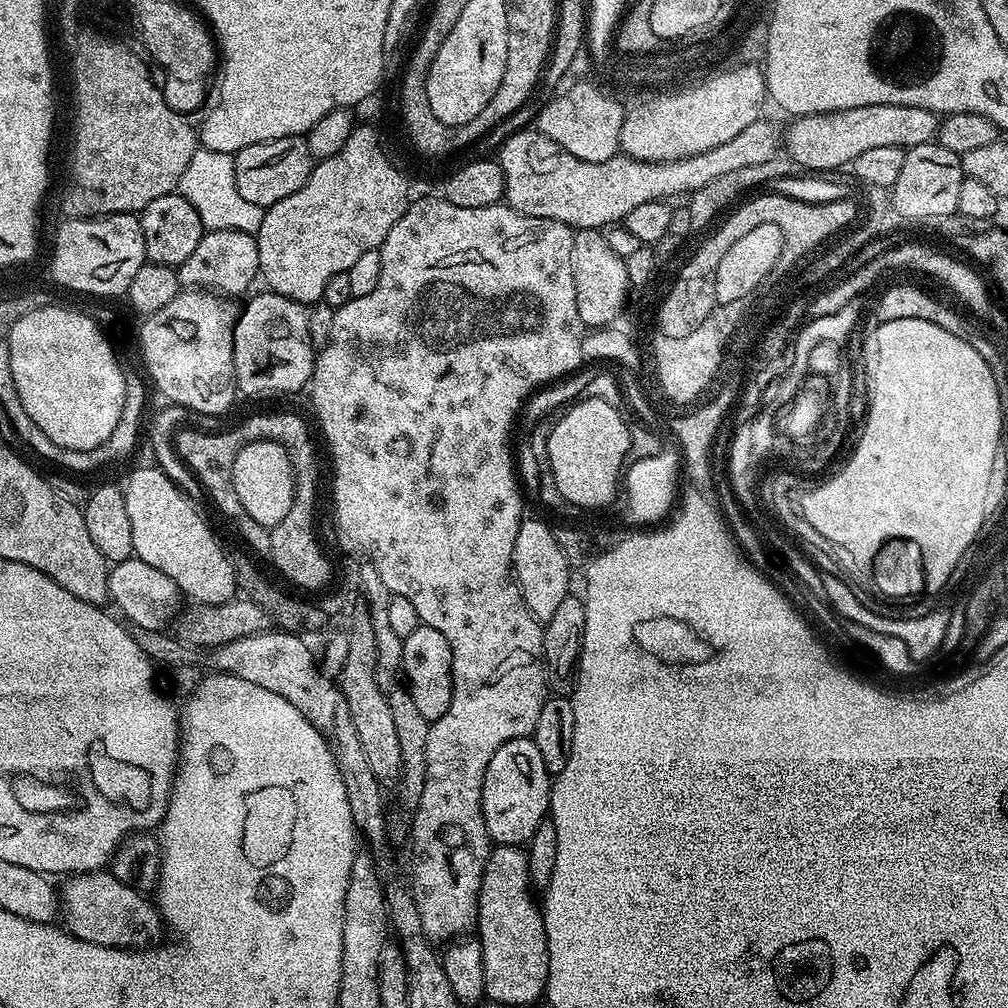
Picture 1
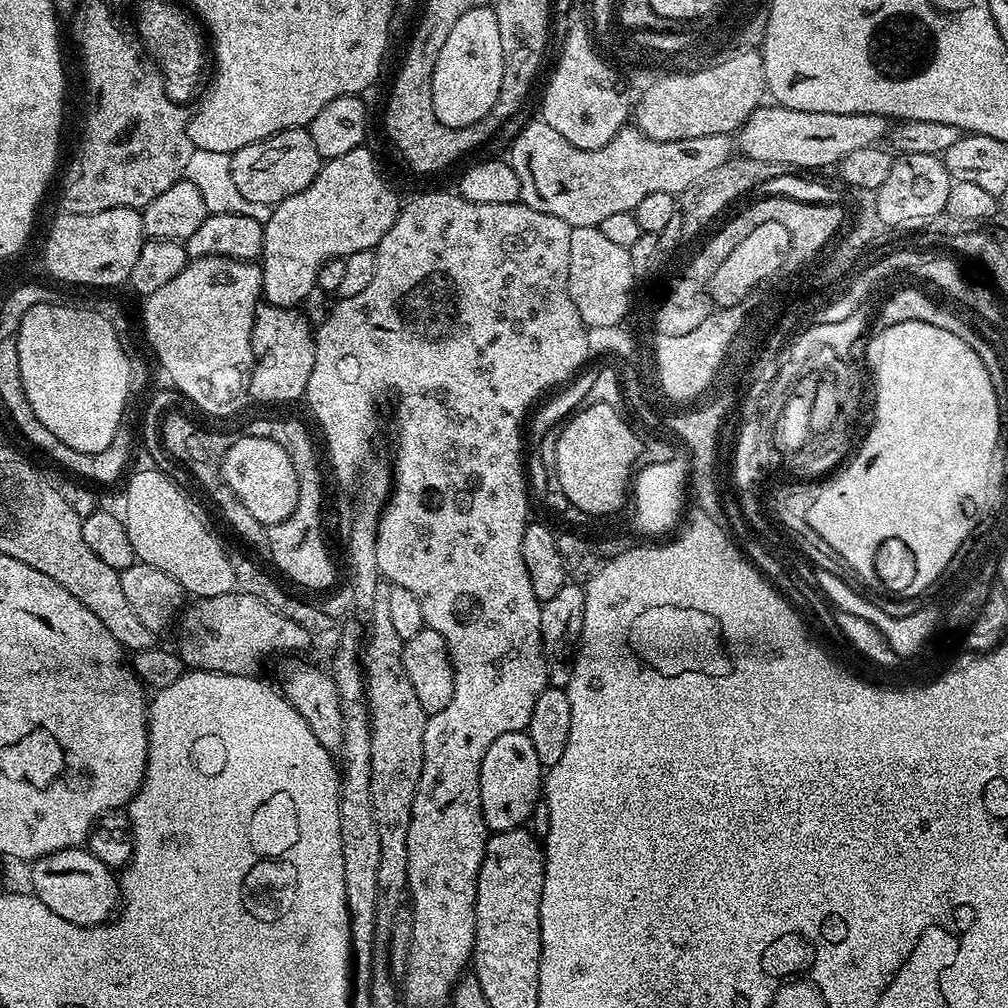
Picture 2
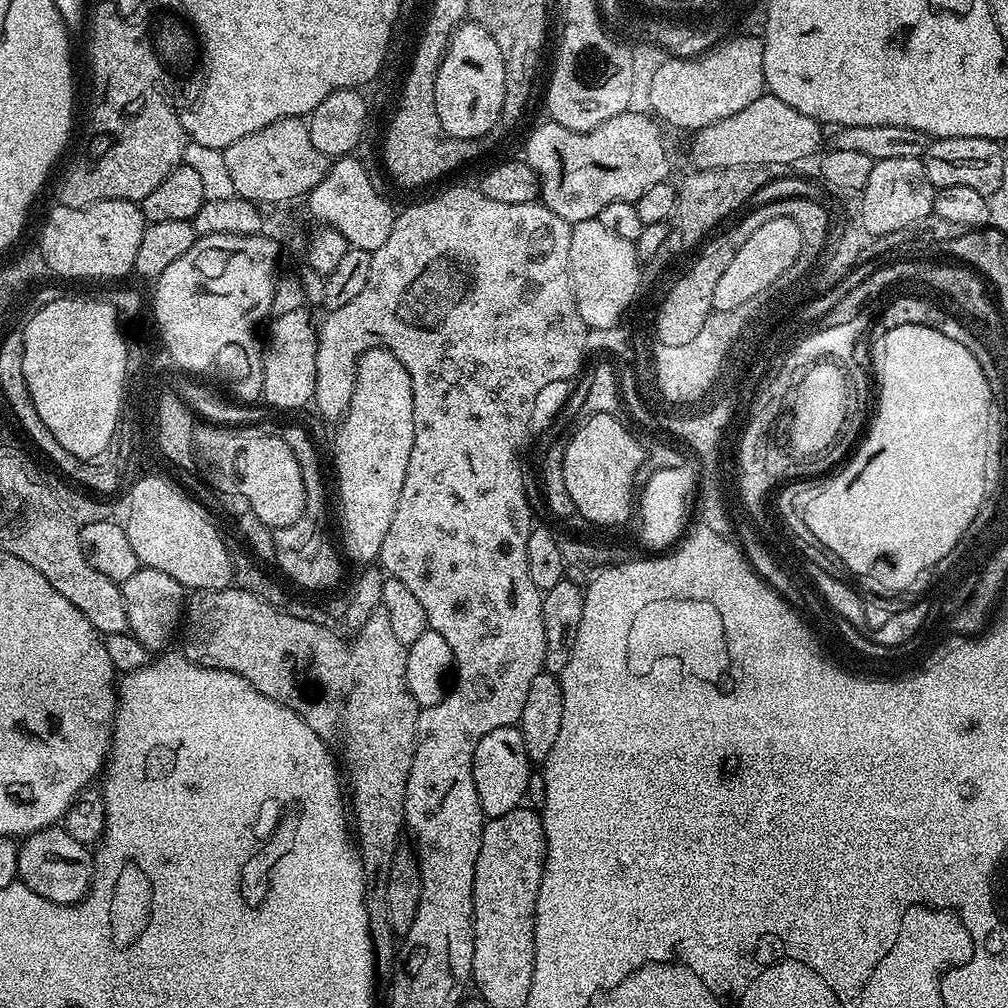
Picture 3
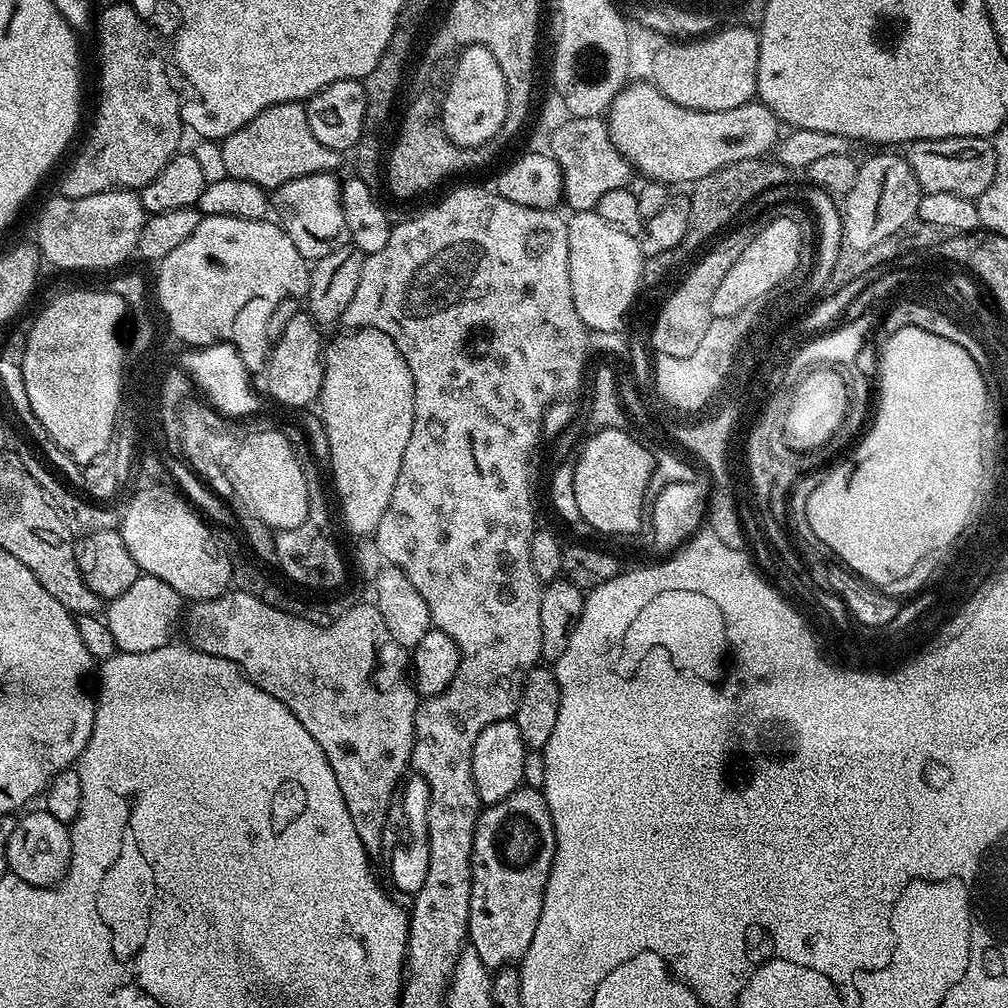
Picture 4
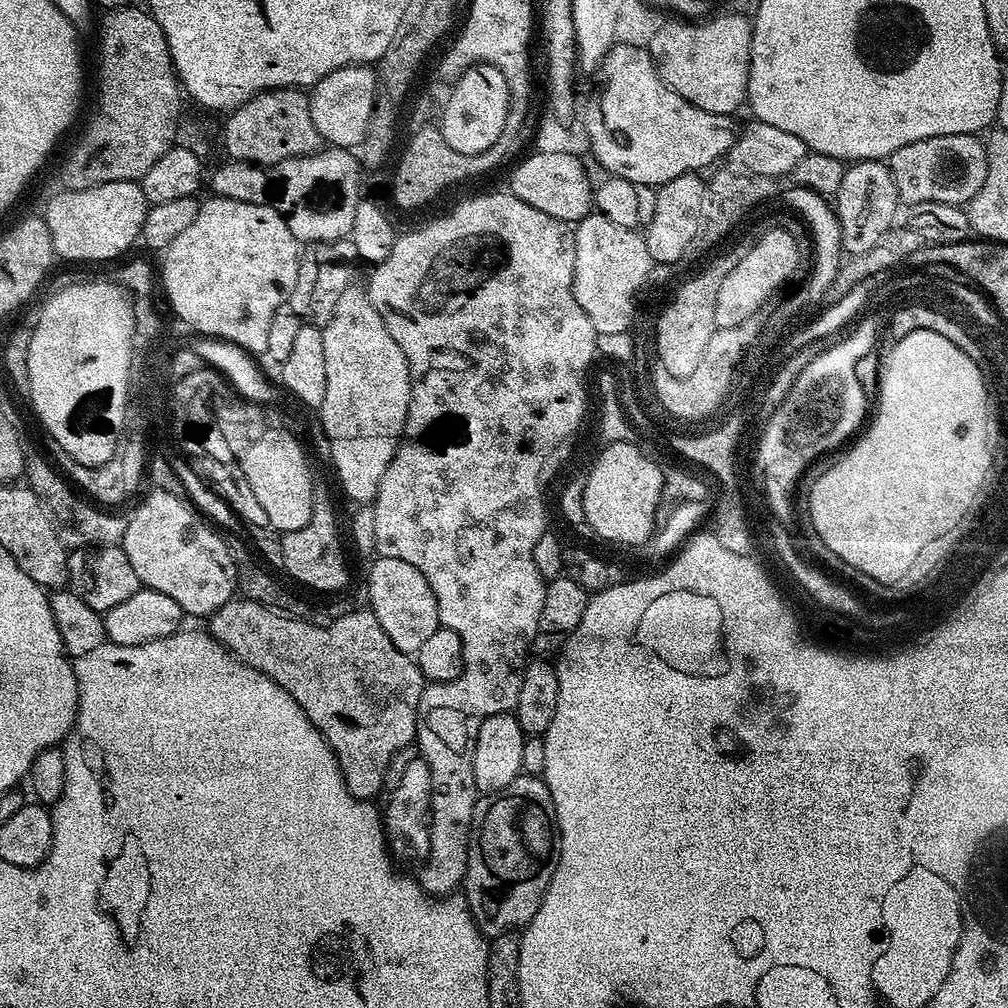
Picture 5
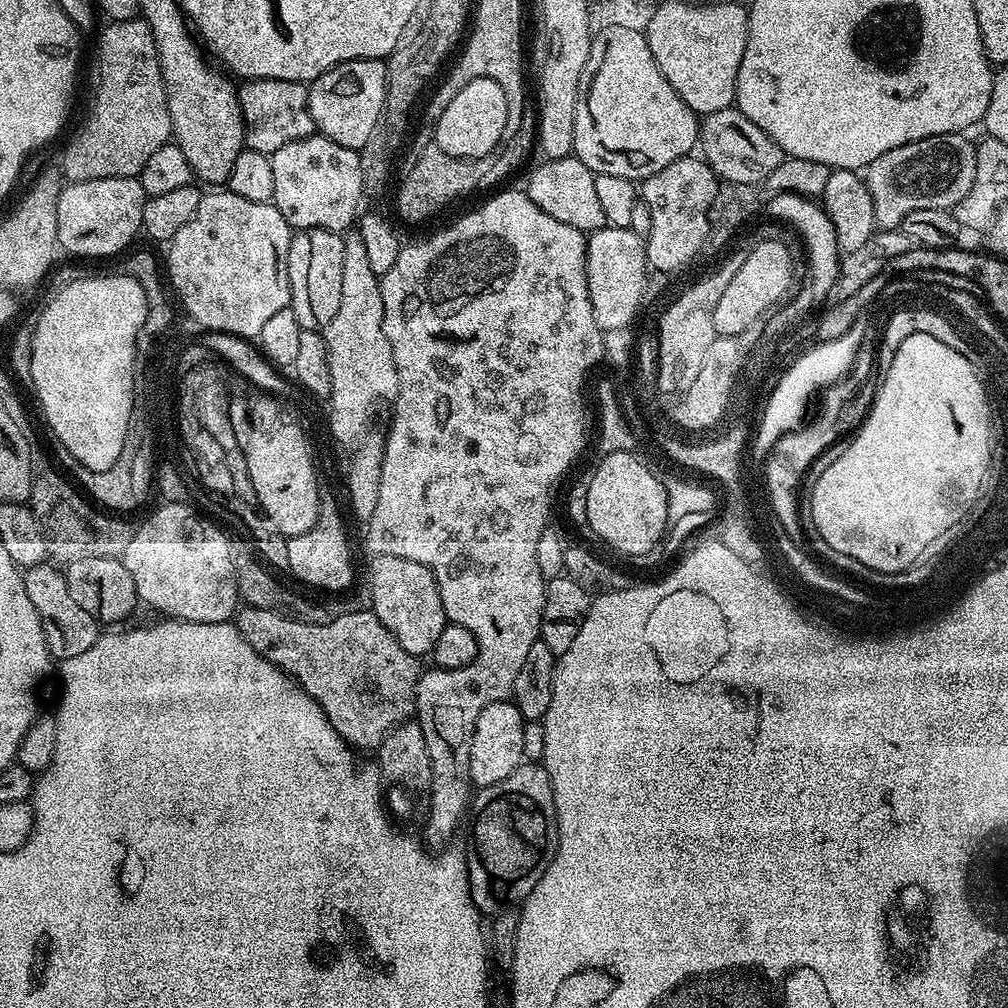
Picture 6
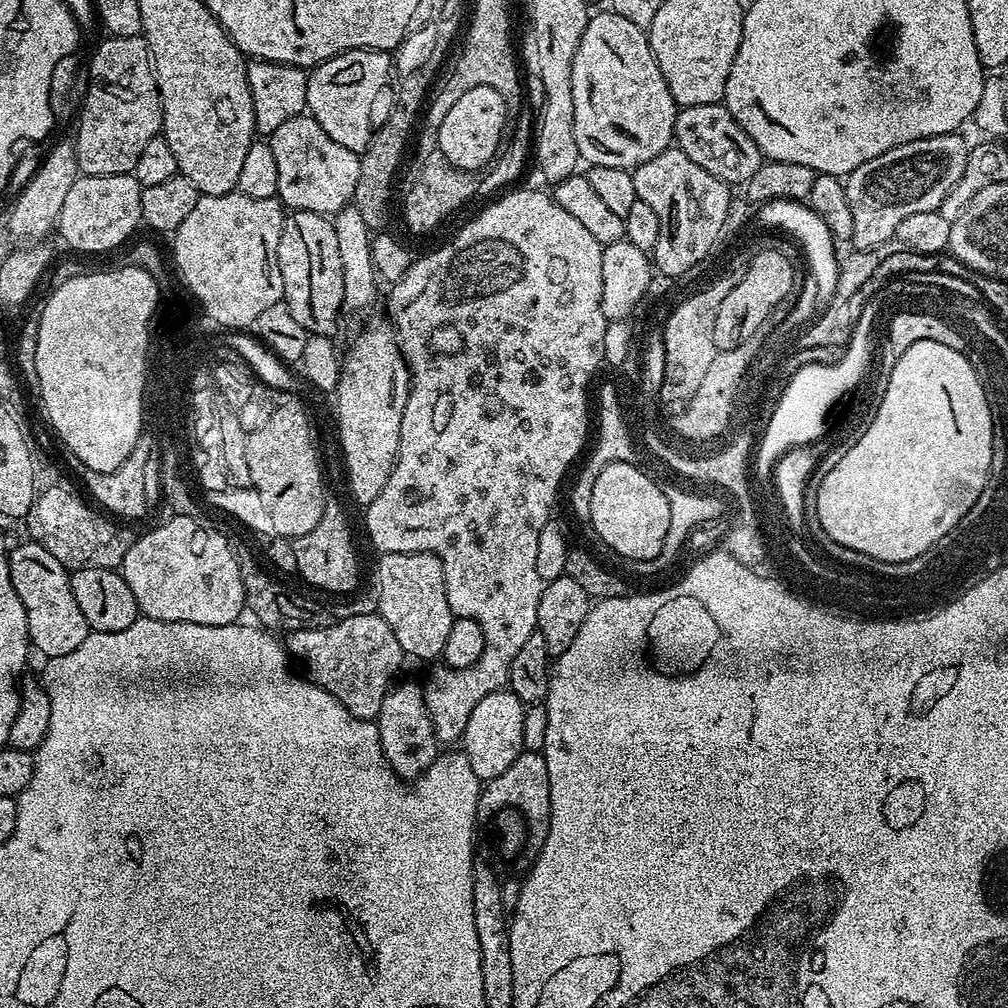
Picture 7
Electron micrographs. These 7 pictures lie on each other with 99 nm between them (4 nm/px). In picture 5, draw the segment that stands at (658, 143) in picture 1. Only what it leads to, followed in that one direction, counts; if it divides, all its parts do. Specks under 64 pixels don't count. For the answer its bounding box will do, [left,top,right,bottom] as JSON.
[646,10,752,116]

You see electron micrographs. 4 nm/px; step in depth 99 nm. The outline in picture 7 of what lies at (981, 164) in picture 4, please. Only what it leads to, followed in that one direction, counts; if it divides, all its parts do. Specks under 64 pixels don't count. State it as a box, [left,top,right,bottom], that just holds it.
[844,131,970,249]

